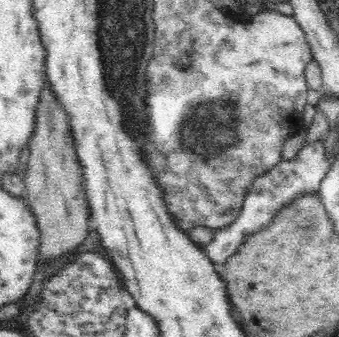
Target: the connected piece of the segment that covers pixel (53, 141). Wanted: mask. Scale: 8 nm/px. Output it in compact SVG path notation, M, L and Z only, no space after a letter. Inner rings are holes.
M47 75L42 80L42 90L34 112L34 128L27 145L30 155L23 176L23 195L37 214L41 231L40 257L44 261L52 260L76 249L86 240L90 234L88 218L93 210L70 113L58 98Z

